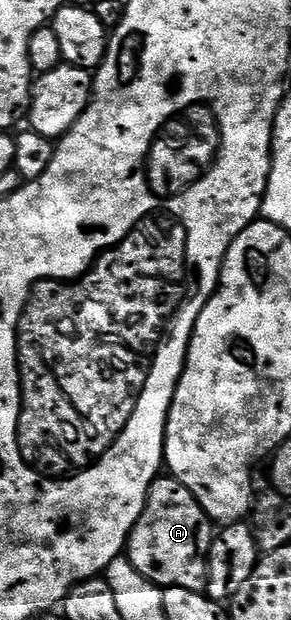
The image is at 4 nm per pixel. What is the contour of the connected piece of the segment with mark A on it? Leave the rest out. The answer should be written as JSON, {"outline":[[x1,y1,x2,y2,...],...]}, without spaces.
{"outline":[[159,476,150,486,144,512,140,512,140,520,136,520,130,533,128,557,140,576,158,586,203,592,215,533,215,523,211,522,204,508,200,508,196,496,172,476]]}

